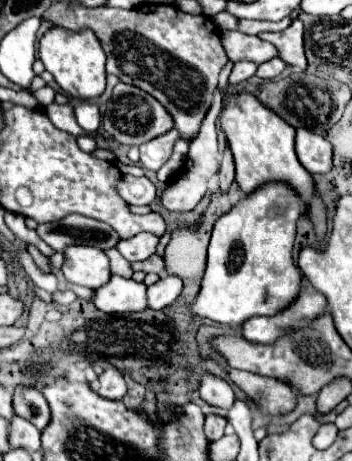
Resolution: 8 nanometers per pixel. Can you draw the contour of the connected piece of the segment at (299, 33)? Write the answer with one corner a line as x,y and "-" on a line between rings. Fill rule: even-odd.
293,20
293,24
275,34
259,34
261,40
271,42
279,50
279,58
291,66
299,66
301,70
307,68
305,50
303,50
303,22

